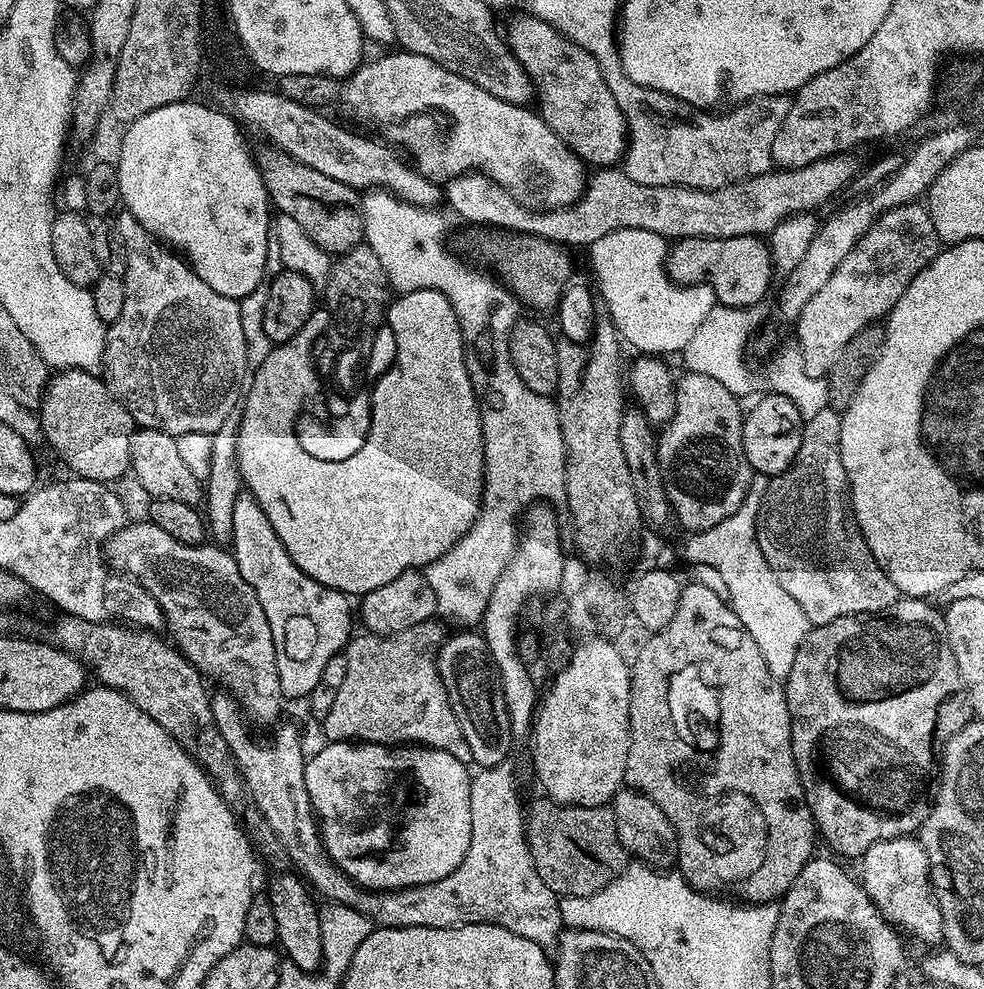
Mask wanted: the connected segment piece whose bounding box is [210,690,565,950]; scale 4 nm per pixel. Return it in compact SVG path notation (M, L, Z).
M227 690L213 691L212 717L217 730L232 751L232 757L244 778L250 800L254 807L266 818L270 830L276 836L279 847L288 851L290 859L296 863L295 871L304 877L317 893L325 896L325 901L333 904L347 904L349 908L358 910L367 916L373 925L386 928L447 928L465 924L497 924L514 934L522 934L522 938L530 938L530 942L538 942L545 950L552 950L560 943L560 934L565 927L560 916L560 900L555 892L542 882L538 870L534 866L532 851L528 845L526 831L526 804L520 801L520 788L516 785L516 776L512 773L511 763L505 762L493 768L480 768L472 777L470 786L470 850L466 850L466 858L446 878L429 884L419 884L413 888L395 888L393 892L374 892L354 883L341 870L324 848L324 837L320 835L317 817L312 811L312 803L306 790L304 765L306 751L300 745L300 732L292 724L281 723L275 729L272 740L259 740L252 736L249 721L242 711L239 702Z

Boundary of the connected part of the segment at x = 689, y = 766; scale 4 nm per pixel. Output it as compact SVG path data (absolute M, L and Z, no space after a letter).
M693 582L693 584L688 584L688 583L685 583L685 584L684 584L684 585L683 585L683 587L681 587L681 589L680 589L680 597L679 597L679 598L678 598L678 610L677 610L677 611L676 611L676 613L674 613L674 618L670 618L670 622L666 622L666 626L665 626L665 627L664 627L664 628L660 628L660 629L658 629L658 631L657 631L657 632L654 632L654 633L651 633L651 635L649 635L649 636L648 636L648 637L647 637L647 638L648 638L648 639L649 639L649 640L648 640L648 641L646 641L646 642L645 642L645 644L644 644L644 645L642 645L642 646L641 646L641 648L640 648L640 653L638 653L638 654L637 654L637 656L636 656L636 661L635 661L635 660L634 660L634 659L633 659L633 660L632 660L632 661L631 661L631 664L630 664L630 667L631 667L631 669L632 669L632 685L631 685L631 686L630 686L630 754L629 754L629 755L628 755L628 757L627 757L627 758L626 758L626 770L625 770L625 771L624 771L624 779L625 779L625 781L627 781L627 783L628 783L628 784L629 784L629 785L631 785L631 787L633 787L633 788L635 788L635 789L636 789L636 791L637 791L637 792L641 792L641 793L642 793L642 794L646 794L646 795L647 795L647 796L649 796L649 798L651 798L651 800L652 800L652 801L653 801L653 802L654 802L654 806L658 806L658 810L662 810L662 814L666 814L666 818L670 818L670 822L671 822L671 823L672 823L672 825L673 825L673 826L674 826L674 830L675 830L675 831L676 831L676 837L677 837L677 838L678 838L678 854L677 854L677 855L676 855L676 864L677 864L677 865L678 865L678 871L679 871L679 873L680 873L680 875L681 875L681 876L683 876L683 877L684 877L684 879L685 879L685 880L687 880L687 881L688 881L688 883L689 883L689 884L691 884L691 885L692 885L692 887L693 887L693 888L697 888L697 889L698 889L698 890L699 890L699 892L707 892L707 893L709 893L709 894L731 894L731 895L732 895L732 896L733 896L733 897L735 897L735 899L736 899L736 900L737 900L737 901L740 901L740 902L747 902L747 903L750 903L750 904L770 904L770 903L773 903L773 902L776 902L776 901L779 901L779 900L780 900L780 899L781 899L781 897L783 897L783 895L784 895L784 893L786 893L786 892L788 892L788 891L789 891L789 890L790 890L790 886L791 886L791 885L792 885L792 884L793 884L793 882L795 882L795 880L796 880L796 879L797 879L797 878L798 878L798 874L802 874L802 870L803 870L803 869L804 869L804 868L805 868L805 867L806 867L806 865L807 865L807 864L808 864L808 861L809 861L809 860L811 860L811 859L813 859L813 856L814 856L814 851L813 851L813 852L812 852L812 847L814 847L814 846L815 846L815 844L816 844L816 840L817 840L817 844L818 844L818 829L817 829L817 826L816 826L816 823L815 823L815 822L814 822L814 821L812 821L812 811L811 811L811 810L810 810L810 806L809 806L809 805L808 805L808 803L807 803L807 802L806 802L806 798L805 798L805 797L804 797L804 791L803 791L803 790L802 790L802 782L801 782L801 781L800 781L800 775L799 775L799 774L798 774L798 770L797 770L797 769L796 769L796 763L795 763L795 762L794 762L794 754L793 754L793 753L792 753L792 735L791 735L791 734L790 734L790 710L789 710L789 709L788 709L788 703L787 703L787 702L786 702L786 694L785 694L785 693L784 693L784 686L783 686L783 683L781 683L781 681L778 681L778 680L776 680L776 679L775 679L775 678L774 678L774 677L772 677L772 675L771 675L771 674L770 674L770 670L769 670L769 669L768 669L768 667L767 667L767 666L766 666L766 658L762 658L762 650L758 650L758 642L754 642L754 638L750 638L750 634L749 634L749 633L748 633L748 631L747 631L747 630L746 630L746 626L742 626L742 622L741 622L741 621L740 621L740 619L739 619L739 618L738 618L738 614L737 614L737 613L736 613L736 612L735 612L735 611L734 611L734 610L733 610L733 608L732 608L732 605L731 605L731 604L729 604L729 603L728 603L728 601L727 601L727 599L724 599L724 598L722 598L722 597L719 597L719 596L718 596L718 594L716 594L716 593L715 593L715 592L714 592L714 590L712 590L712 589L711 589L711 586L710 586L710 585L704 585L704 584L701 584L701 583L699 583L699 582Z

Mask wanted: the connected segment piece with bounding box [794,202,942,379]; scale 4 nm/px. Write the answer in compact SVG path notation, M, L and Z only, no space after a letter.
M913 202L883 212L868 233L838 262L838 270L826 278L826 286L806 302L794 321L796 340L806 372L813 378L825 378L838 362L838 354L858 330L883 321L914 278L937 252L942 243L934 230L931 214L923 203Z

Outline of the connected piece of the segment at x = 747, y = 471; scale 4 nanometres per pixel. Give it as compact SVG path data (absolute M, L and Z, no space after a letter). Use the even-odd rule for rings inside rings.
M685 371L676 382L676 409L672 419L663 425L658 436L660 466L666 470L668 482L668 501L672 503L672 515L677 525L685 528L685 533L710 530L718 522L730 518L748 493L753 478L753 470L742 446L744 412L741 401L716 378L707 374Z

